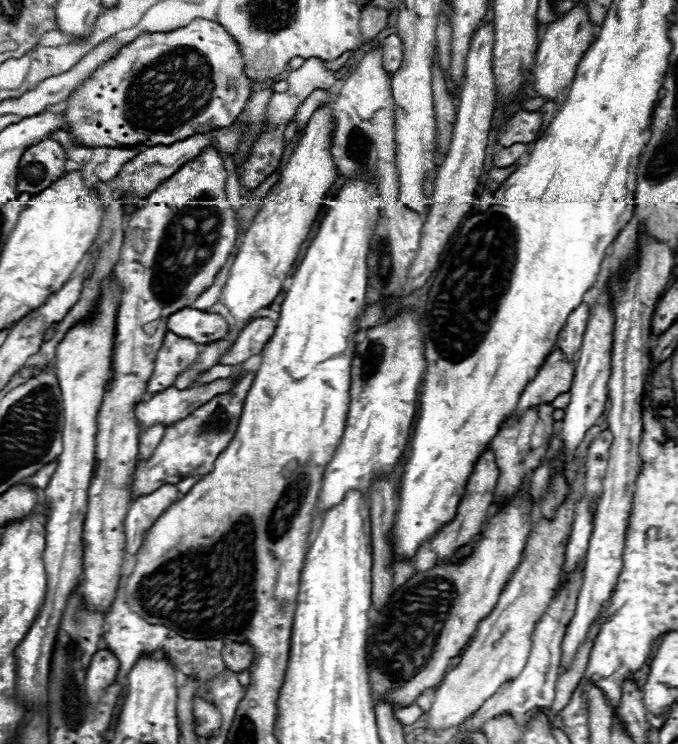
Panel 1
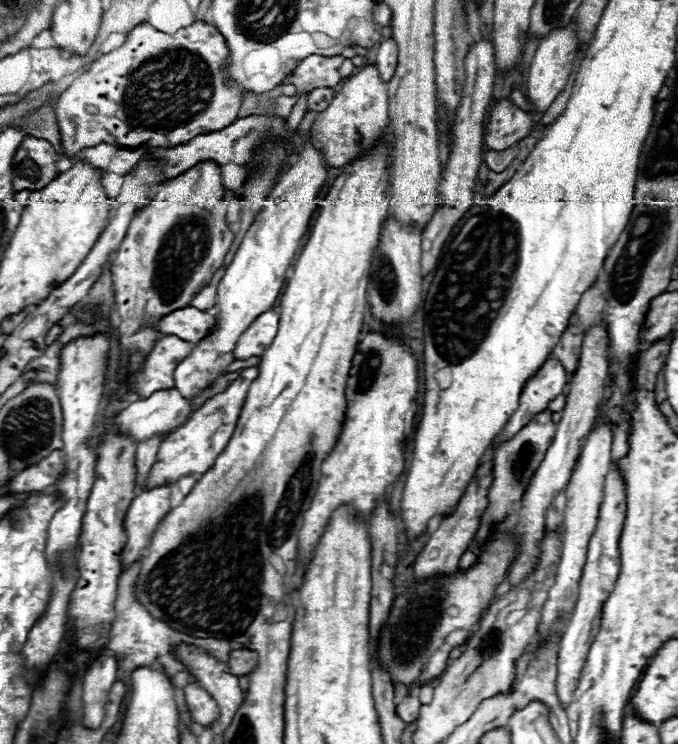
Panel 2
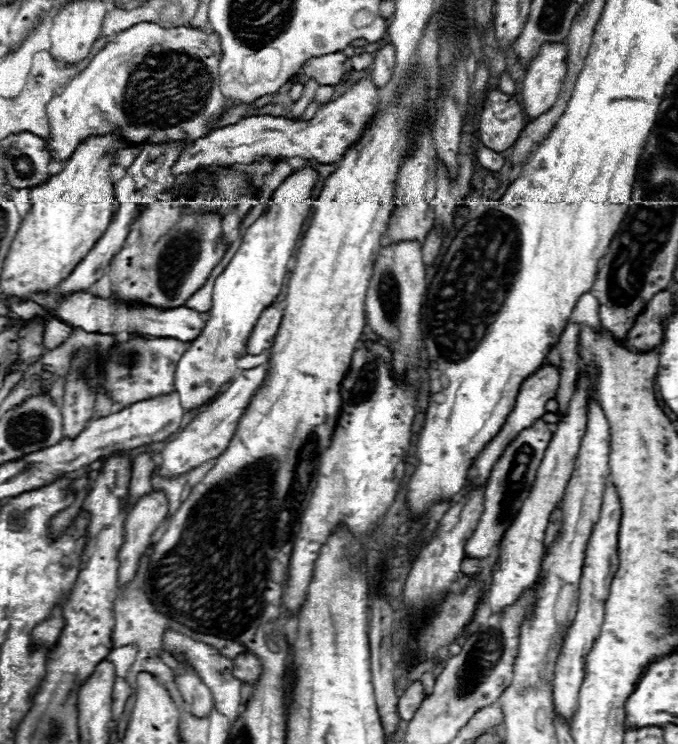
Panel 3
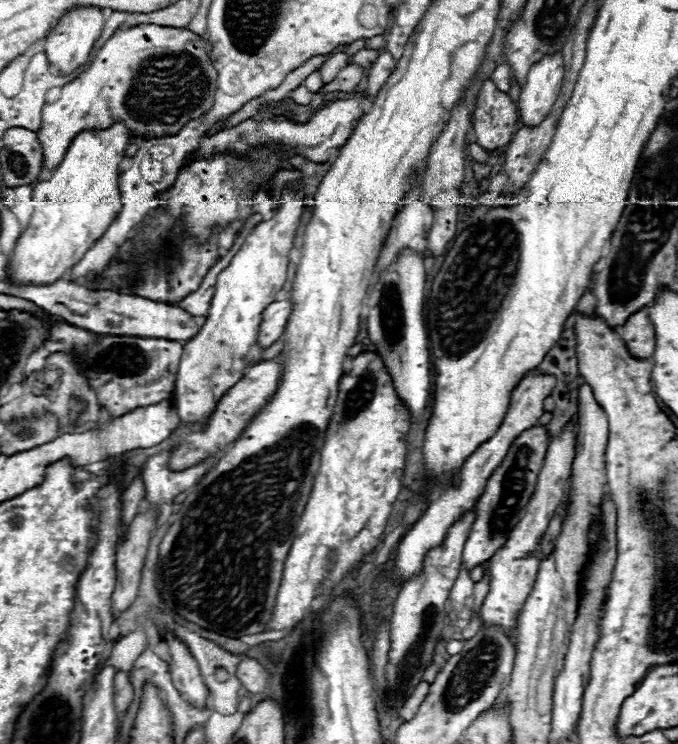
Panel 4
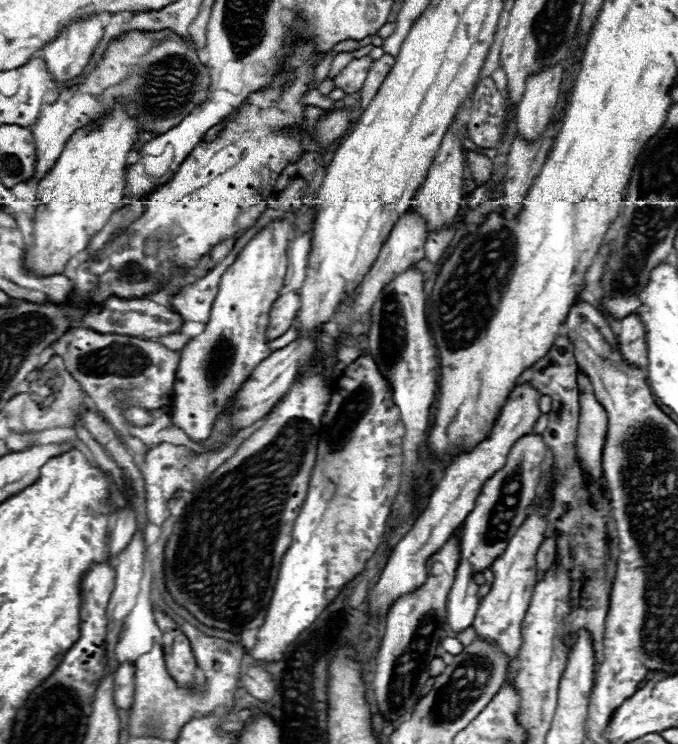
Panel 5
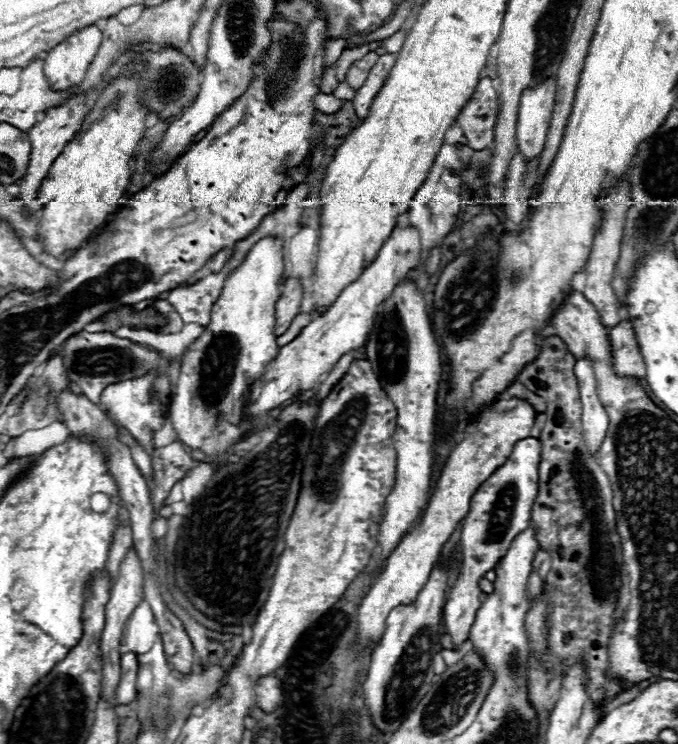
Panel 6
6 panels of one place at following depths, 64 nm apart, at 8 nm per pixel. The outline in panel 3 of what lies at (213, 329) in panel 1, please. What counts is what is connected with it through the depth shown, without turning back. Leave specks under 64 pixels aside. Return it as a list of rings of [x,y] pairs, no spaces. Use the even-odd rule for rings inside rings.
[[[76,292],[70,296],[64,304],[58,306],[58,316],[72,326],[80,326],[86,332],[104,332],[104,334],[118,334],[118,332],[138,332],[154,338],[176,338],[182,342],[192,342],[200,336],[200,332],[206,326],[206,320],[202,318],[200,312],[180,306],[180,308],[170,308],[170,310],[156,310],[156,308],[128,308],[116,298],[96,298],[90,296],[88,292]]]

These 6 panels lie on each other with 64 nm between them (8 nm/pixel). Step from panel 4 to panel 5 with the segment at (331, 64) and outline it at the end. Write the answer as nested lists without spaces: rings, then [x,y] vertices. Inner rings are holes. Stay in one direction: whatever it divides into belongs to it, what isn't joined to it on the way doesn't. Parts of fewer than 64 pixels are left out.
[[[340,52],[336,54],[336,58],[332,60],[332,66],[330,66],[330,72],[328,72],[328,78],[334,78],[336,74],[340,74],[340,70],[354,60],[354,54],[352,52]]]

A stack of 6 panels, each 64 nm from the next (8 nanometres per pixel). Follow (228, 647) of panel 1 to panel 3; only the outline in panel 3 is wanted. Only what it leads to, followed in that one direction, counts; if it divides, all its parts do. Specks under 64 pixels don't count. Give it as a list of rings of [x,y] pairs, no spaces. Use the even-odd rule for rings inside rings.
[[[240,652],[234,658],[234,668],[232,674],[236,674],[236,678],[254,684],[258,680],[258,676],[262,674],[262,664],[260,660],[252,654],[252,652]]]

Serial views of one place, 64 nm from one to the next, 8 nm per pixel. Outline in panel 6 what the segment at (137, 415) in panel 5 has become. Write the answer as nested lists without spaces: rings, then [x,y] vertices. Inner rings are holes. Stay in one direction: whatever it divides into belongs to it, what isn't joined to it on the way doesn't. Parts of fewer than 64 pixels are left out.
[[[154,372],[144,376],[144,378],[134,378],[134,380],[126,380],[126,382],[118,382],[118,384],[110,384],[104,392],[102,392],[102,406],[108,410],[108,418],[114,424],[124,426],[126,430],[130,430],[130,434],[146,448],[150,448],[150,452],[156,448],[154,440],[152,440],[152,432],[160,430],[166,422],[166,406],[158,404],[158,400],[152,400],[148,396],[148,390],[152,388],[154,382]]]

